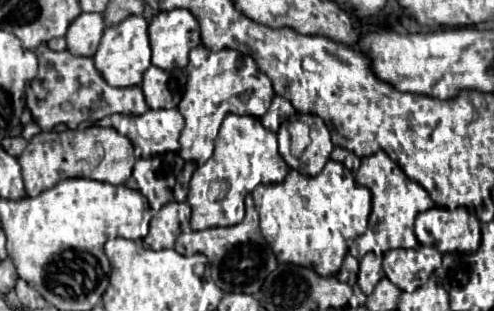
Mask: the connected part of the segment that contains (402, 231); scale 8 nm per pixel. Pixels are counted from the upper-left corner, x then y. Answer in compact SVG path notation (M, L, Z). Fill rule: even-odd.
M382 150L362 158L362 166L356 172L356 182L368 188L372 194L372 212L368 218L368 230L356 240L358 258L362 258L368 252L382 256L384 252L394 248L418 248L420 242L416 240L414 234L414 220L420 212L434 206L428 192L420 184L408 180L402 168Z

